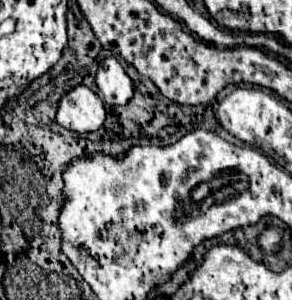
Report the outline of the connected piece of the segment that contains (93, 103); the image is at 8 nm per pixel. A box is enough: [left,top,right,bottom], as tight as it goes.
[56,84,106,134]

